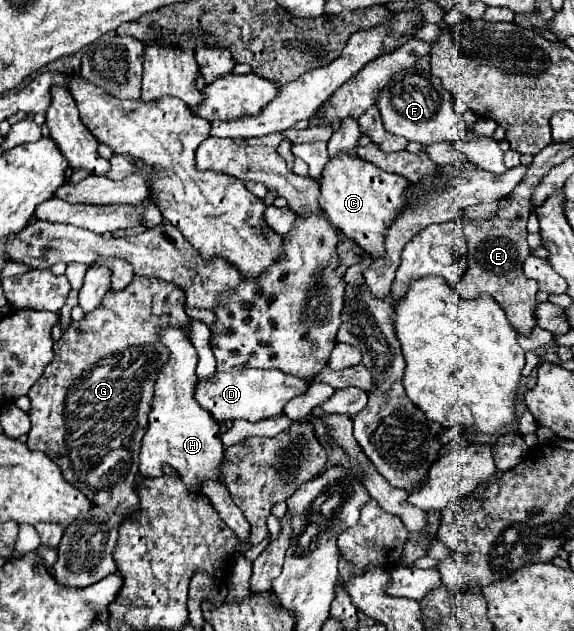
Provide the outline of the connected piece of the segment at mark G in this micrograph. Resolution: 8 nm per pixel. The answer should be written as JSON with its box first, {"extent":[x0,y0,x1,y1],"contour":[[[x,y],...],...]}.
{"extent":[27,275,191,589],"contour":[[[135,275],[123,291],[109,291],[99,311],[71,323],[63,337],[53,345],[55,359],[27,393],[31,399],[31,431],[27,447],[51,457],[59,465],[63,477],[97,505],[95,511],[89,511],[79,523],[71,523],[63,533],[59,551],[73,551],[71,557],[59,557],[55,565],[57,583],[63,587],[83,589],[117,571],[113,559],[117,529],[125,519],[133,519],[139,513],[139,495],[135,495],[139,447],[149,427],[147,417],[155,395],[155,381],[169,359],[169,349],[161,343],[159,331],[169,327],[181,329],[187,337],[191,335],[191,317],[185,313],[183,291],[163,279]]]}

